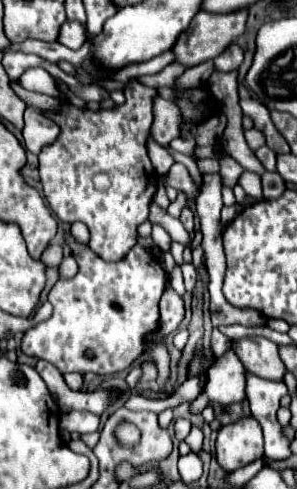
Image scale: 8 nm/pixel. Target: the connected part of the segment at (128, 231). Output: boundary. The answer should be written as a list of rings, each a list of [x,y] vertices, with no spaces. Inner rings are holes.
[[[129,79],[123,95],[125,103],[113,109],[91,111],[61,103],[57,113],[43,113],[61,127],[59,137],[39,153],[45,199],[61,221],[81,221],[89,227],[89,247],[105,261],[121,261],[137,243],[137,227],[147,219],[149,203],[157,191],[157,173],[145,147],[153,123],[153,95],[157,91],[141,85],[139,79]]]

